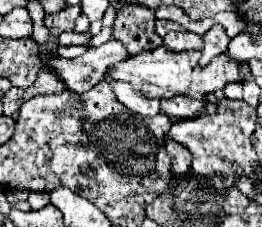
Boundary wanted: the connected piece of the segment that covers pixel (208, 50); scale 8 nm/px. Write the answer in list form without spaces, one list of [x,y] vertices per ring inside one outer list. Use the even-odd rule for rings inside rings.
[[[214,25],[212,29],[208,29],[202,39],[204,39],[204,47],[202,47],[200,61],[204,61],[204,63],[208,63],[212,57],[224,53],[230,43],[230,37],[224,33],[224,29],[220,25]]]

